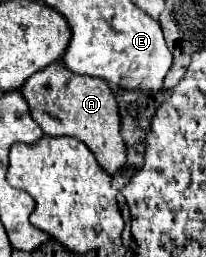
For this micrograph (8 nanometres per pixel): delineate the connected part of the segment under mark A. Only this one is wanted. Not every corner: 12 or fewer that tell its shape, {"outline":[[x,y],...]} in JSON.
{"outline":[[60,61],[22,95],[50,137],[76,137],[116,175],[126,163],[106,81]]}

